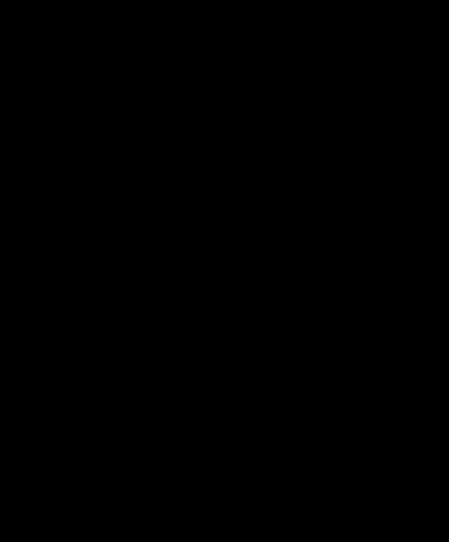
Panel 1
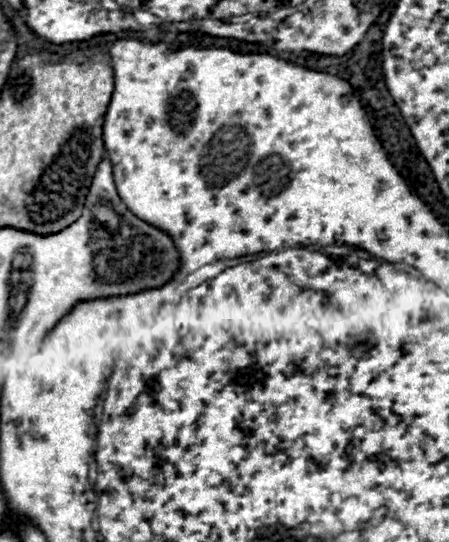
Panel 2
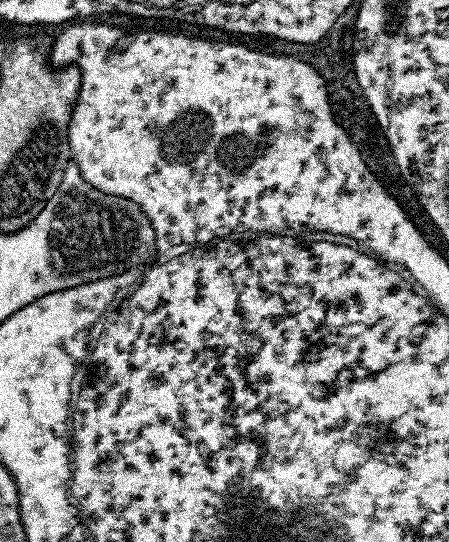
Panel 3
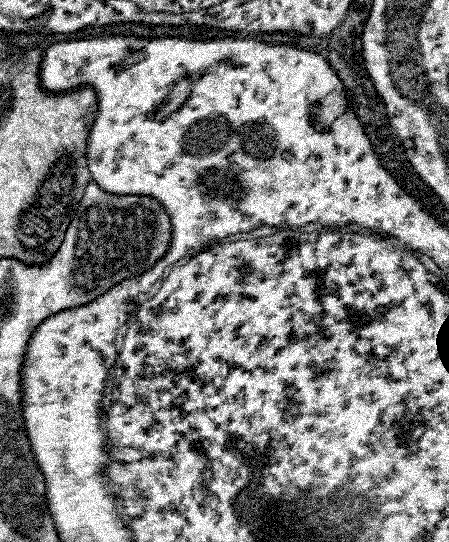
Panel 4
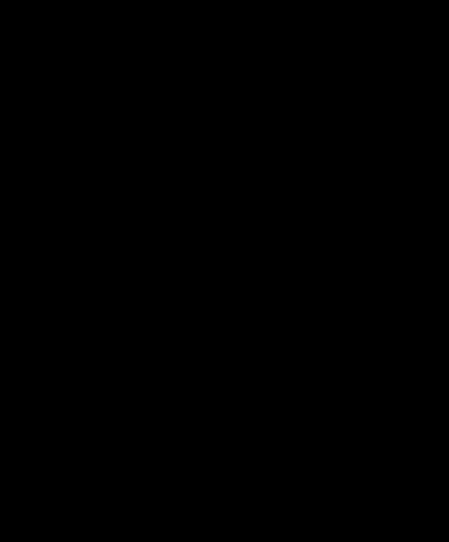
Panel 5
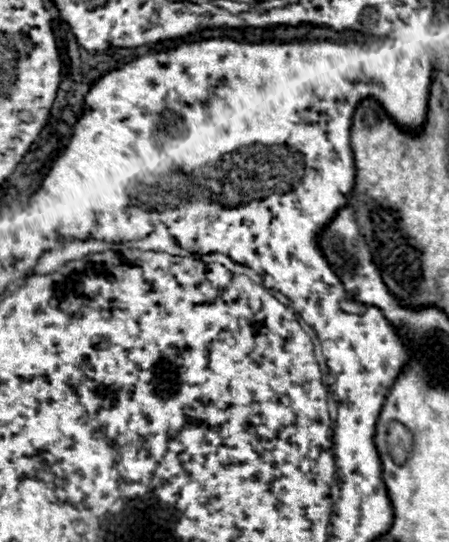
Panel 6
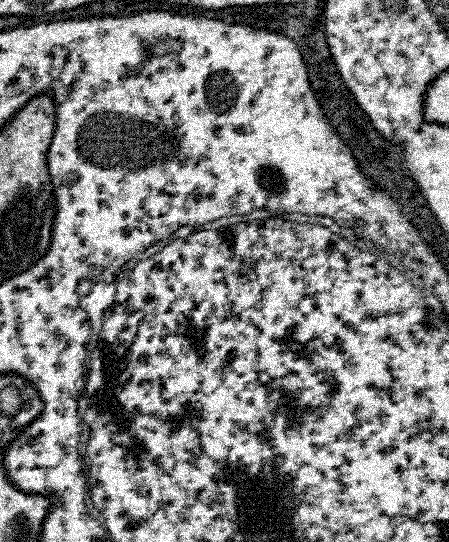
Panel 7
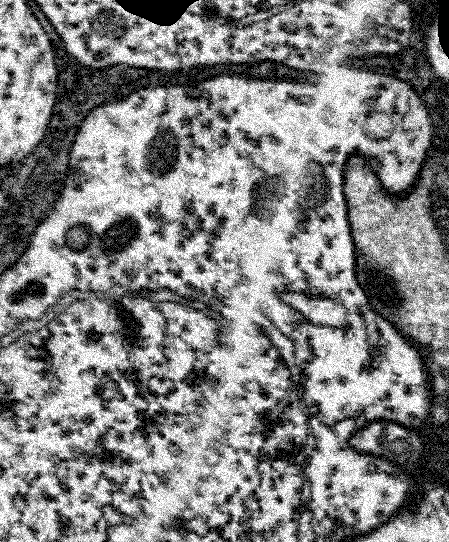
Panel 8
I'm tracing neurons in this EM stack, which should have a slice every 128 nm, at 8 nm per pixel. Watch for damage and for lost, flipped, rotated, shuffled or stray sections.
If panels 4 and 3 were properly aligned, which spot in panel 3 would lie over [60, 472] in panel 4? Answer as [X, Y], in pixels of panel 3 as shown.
[32, 479]

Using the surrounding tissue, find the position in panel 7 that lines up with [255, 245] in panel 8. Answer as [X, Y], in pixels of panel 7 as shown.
[131, 183]

